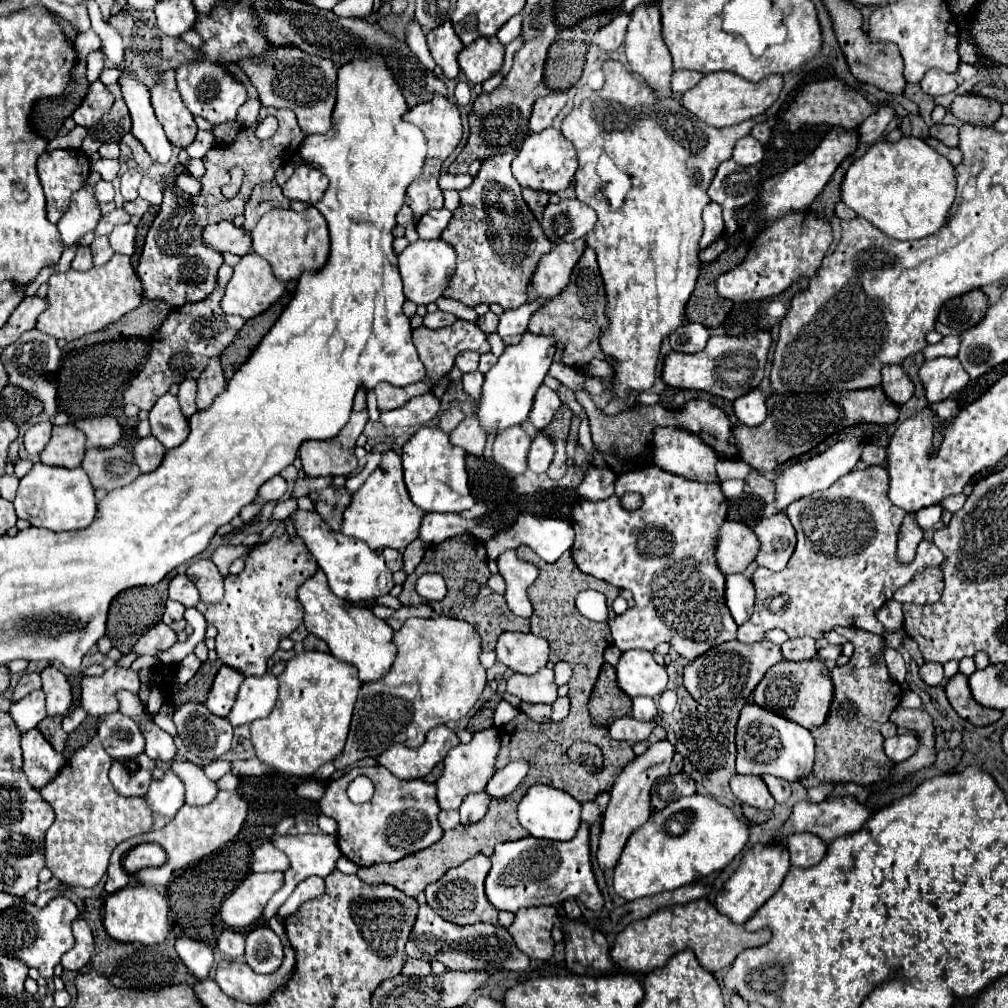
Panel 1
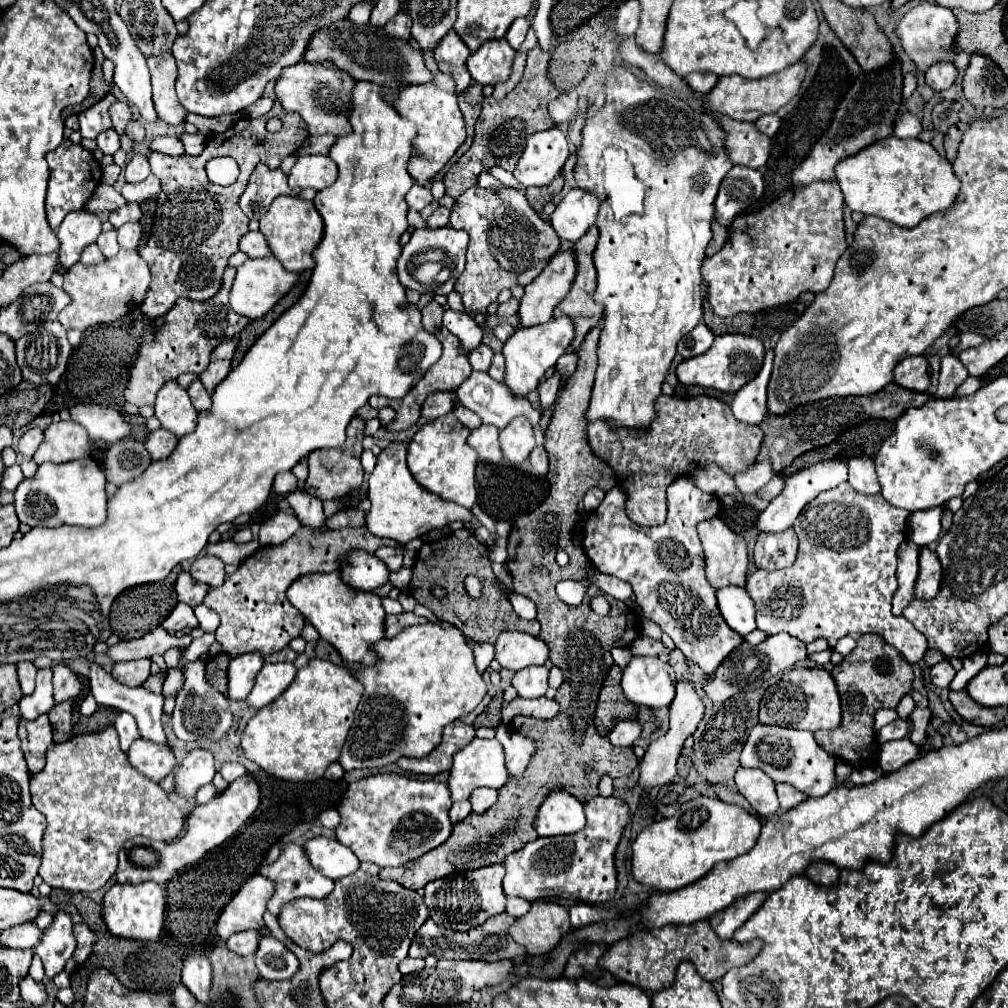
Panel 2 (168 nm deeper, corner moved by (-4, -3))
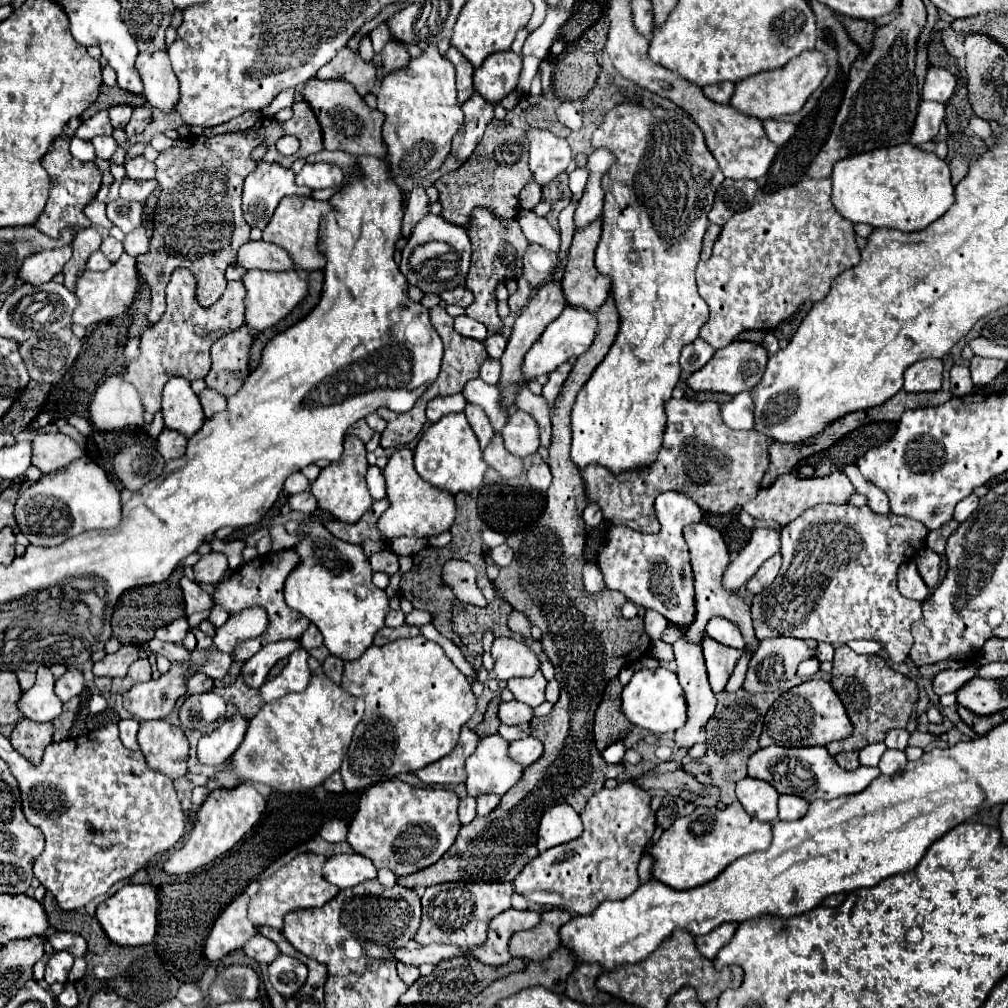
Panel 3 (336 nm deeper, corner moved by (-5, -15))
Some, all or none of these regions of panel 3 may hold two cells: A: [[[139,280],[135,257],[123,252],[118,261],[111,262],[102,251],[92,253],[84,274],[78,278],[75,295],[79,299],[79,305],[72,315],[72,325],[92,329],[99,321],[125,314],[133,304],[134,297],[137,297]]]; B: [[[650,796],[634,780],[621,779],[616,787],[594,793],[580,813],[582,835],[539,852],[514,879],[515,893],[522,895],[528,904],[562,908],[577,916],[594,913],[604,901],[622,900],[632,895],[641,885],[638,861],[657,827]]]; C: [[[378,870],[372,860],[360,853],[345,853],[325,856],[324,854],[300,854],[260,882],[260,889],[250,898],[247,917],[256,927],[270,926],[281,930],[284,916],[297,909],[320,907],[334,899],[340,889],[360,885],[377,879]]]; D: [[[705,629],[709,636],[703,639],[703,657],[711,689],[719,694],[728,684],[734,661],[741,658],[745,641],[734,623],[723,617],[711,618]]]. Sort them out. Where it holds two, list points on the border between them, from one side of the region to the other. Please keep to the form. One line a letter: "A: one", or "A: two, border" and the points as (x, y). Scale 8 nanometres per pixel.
A: two, border (112, 262), (105, 270), (86, 270)
B: one
C: two, border (327, 856), (322, 865), (322, 875), (339, 889)
D: two, border (709, 635), (716, 641), (741, 651)

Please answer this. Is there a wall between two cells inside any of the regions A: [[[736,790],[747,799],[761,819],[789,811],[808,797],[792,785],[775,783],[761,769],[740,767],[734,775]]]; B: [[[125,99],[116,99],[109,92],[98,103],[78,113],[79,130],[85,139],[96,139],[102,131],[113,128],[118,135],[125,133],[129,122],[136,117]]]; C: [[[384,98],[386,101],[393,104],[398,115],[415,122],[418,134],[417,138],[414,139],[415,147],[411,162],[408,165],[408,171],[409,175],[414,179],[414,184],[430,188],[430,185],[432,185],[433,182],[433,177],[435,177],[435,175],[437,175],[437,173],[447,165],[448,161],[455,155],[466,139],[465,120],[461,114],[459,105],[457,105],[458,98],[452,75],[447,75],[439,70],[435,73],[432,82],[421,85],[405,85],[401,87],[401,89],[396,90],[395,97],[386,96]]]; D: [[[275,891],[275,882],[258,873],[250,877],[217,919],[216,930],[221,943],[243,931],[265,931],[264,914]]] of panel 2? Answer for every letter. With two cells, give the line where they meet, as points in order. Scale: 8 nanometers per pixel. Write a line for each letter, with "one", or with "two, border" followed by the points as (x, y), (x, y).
A: two, border (776, 783), (775, 794), (781, 810)
B: two, border (118, 100), (107, 111), (112, 127)
C: one
D: one

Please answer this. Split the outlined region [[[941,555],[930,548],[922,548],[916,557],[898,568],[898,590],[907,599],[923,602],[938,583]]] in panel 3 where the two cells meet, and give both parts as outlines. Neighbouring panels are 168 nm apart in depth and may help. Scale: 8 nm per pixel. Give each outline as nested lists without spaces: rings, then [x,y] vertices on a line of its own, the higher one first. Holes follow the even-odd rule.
[[[922,548],[922,550],[917,552],[916,557],[913,557],[920,576],[922,576],[924,583],[926,583],[929,589],[932,589],[938,583],[940,559],[941,555],[938,555],[930,548]]]
[[[909,559],[907,563],[902,563],[902,566],[898,568],[897,574],[897,587],[902,596],[920,602],[928,599],[931,594],[930,589],[924,583],[922,576],[920,576],[915,560]]]

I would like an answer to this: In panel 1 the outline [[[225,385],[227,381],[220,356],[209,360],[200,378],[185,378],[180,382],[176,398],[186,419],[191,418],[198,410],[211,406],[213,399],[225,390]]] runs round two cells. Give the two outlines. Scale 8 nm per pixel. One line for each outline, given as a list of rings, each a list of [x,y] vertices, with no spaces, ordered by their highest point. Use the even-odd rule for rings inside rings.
[[[220,356],[209,360],[205,370],[198,378],[198,390],[196,394],[196,405],[198,410],[204,410],[211,406],[213,399],[216,399],[220,392],[225,390],[227,381],[222,368]]]
[[[185,378],[180,382],[179,391],[176,394],[179,405],[186,419],[191,418],[198,411],[196,405],[196,394],[198,390],[198,379]]]

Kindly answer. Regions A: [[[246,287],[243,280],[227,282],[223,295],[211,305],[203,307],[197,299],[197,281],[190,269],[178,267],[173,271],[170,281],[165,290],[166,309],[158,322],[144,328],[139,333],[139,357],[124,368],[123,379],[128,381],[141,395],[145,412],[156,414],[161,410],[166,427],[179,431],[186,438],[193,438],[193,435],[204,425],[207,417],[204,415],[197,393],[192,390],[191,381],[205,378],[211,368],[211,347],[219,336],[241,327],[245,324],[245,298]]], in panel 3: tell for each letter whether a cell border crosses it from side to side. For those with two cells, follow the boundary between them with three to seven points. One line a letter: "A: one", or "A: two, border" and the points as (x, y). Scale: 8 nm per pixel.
A: two, border (190, 381), (184, 376), (174, 375), (163, 386), (160, 400), (161, 409)

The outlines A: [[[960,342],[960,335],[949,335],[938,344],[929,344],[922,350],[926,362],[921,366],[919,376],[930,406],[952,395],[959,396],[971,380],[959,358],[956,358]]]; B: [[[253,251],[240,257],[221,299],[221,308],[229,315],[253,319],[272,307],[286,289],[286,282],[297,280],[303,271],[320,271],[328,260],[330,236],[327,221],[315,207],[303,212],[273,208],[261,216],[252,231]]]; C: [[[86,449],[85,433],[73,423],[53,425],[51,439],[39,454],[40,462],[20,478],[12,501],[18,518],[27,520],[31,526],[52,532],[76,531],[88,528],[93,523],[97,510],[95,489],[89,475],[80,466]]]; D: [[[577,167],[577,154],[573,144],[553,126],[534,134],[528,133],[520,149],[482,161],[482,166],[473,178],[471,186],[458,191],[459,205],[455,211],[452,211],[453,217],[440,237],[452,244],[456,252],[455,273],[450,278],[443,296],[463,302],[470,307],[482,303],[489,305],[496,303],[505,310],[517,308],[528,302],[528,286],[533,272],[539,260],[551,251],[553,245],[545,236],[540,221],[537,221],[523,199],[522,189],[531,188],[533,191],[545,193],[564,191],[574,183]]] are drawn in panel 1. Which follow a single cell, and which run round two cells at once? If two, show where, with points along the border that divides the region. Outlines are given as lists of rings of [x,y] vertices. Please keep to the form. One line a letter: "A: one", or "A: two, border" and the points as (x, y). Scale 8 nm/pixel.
A: two, border (955, 357), (939, 356), (926, 360)
B: two, border (252, 251), (258, 253), (270, 265), (272, 273), (278, 279), (285, 282)
C: two, border (40, 462), (64, 467), (79, 466)
D: two, border (518, 149), (511, 160), (511, 173), (522, 188)

